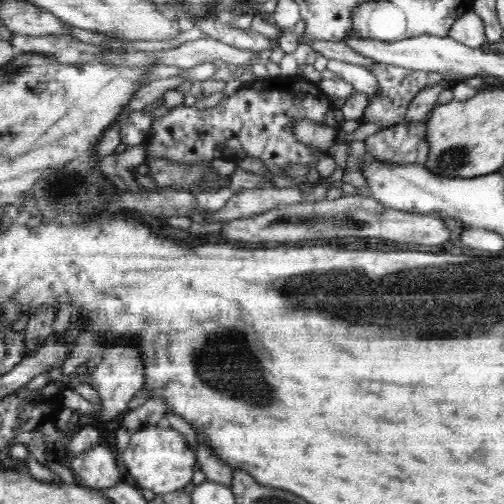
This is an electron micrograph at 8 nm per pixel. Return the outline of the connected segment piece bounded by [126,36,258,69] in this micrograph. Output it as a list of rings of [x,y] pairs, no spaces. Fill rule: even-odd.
[[[210,36],[200,40],[186,42],[178,48],[165,50],[163,53],[140,51],[132,53],[126,61],[134,65],[142,65],[150,61],[163,63],[164,66],[176,66],[176,68],[189,69],[205,62],[220,63],[235,68],[237,66],[251,66],[252,56],[258,56],[257,52],[236,48],[228,44],[212,39]]]

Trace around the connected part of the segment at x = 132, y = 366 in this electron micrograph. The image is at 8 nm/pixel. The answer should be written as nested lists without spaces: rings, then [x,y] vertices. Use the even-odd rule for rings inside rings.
[[[118,348],[108,349],[106,353],[100,356],[97,366],[91,374],[91,386],[94,386],[102,398],[102,412],[100,420],[112,420],[116,418],[122,410],[128,409],[130,400],[134,398],[136,392],[140,390],[141,383],[144,383],[144,368],[141,364],[139,352],[135,348]]]

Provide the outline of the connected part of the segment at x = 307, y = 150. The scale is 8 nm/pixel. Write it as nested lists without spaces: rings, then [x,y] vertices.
[[[296,75],[266,77],[265,79],[253,79],[247,85],[243,85],[236,92],[231,92],[227,97],[220,100],[218,106],[214,108],[206,108],[206,110],[198,110],[198,108],[186,108],[184,104],[174,107],[168,114],[161,115],[156,118],[156,124],[152,132],[154,138],[150,142],[150,150],[148,150],[148,158],[158,158],[158,160],[167,160],[171,164],[179,164],[184,168],[192,168],[185,166],[190,162],[212,162],[214,158],[260,158],[270,172],[278,174],[282,170],[282,166],[292,166],[292,164],[302,164],[302,166],[314,166],[318,164],[314,158],[314,152],[318,152],[316,148],[312,148],[312,143],[300,142],[294,135],[294,128],[300,122],[311,122],[316,126],[321,126],[324,122],[326,112],[332,108],[332,104],[328,102],[326,94],[322,94],[320,90],[314,88],[304,88],[304,77]]]

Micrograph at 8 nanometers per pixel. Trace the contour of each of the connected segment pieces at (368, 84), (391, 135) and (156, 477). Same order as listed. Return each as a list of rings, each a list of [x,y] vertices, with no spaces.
[[[328,59],[327,68],[342,80],[352,84],[358,92],[367,94],[368,99],[377,95],[377,80],[368,68],[334,59]]]
[[[428,116],[415,123],[389,125],[363,139],[366,152],[384,166],[423,164],[427,159],[427,144],[423,134]]]
[[[165,423],[142,427],[131,434],[129,445],[119,459],[121,466],[130,472],[135,485],[143,490],[152,490],[156,495],[174,493],[192,482],[194,469],[198,464],[194,449],[186,441],[184,434],[167,426]]]

